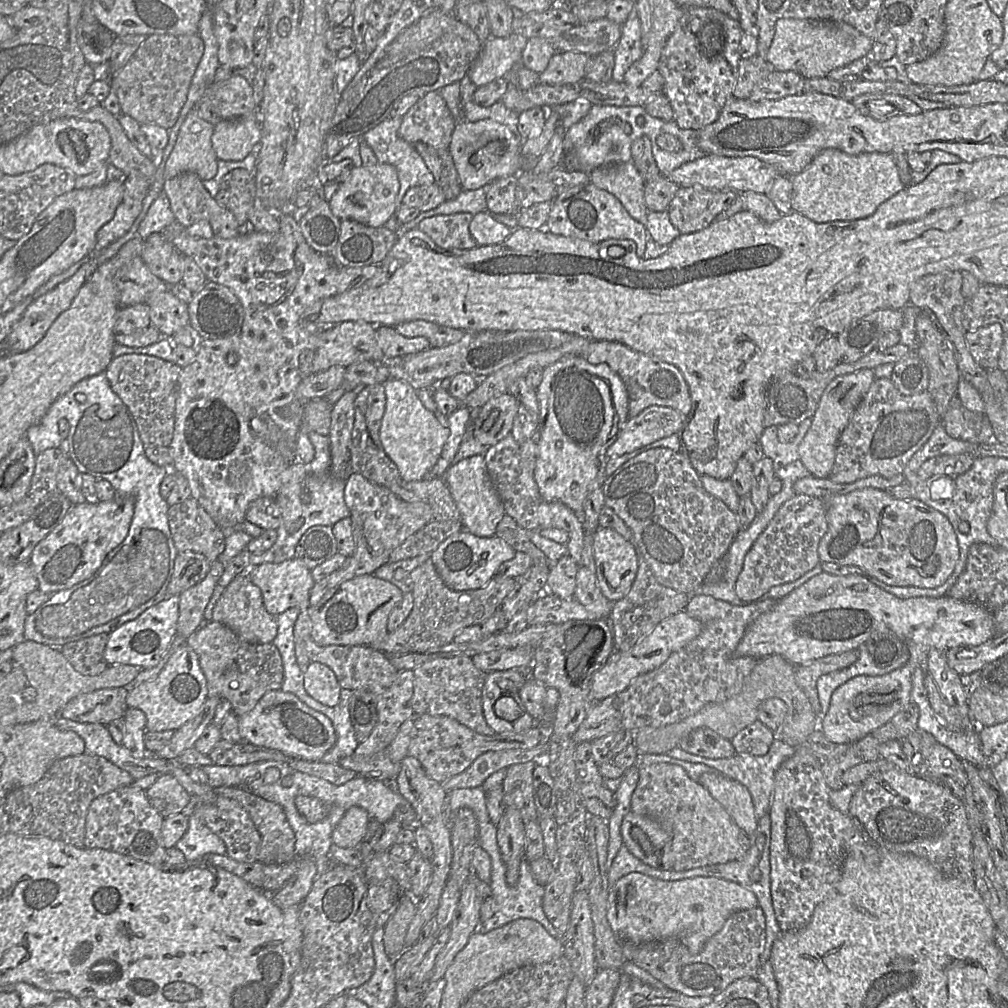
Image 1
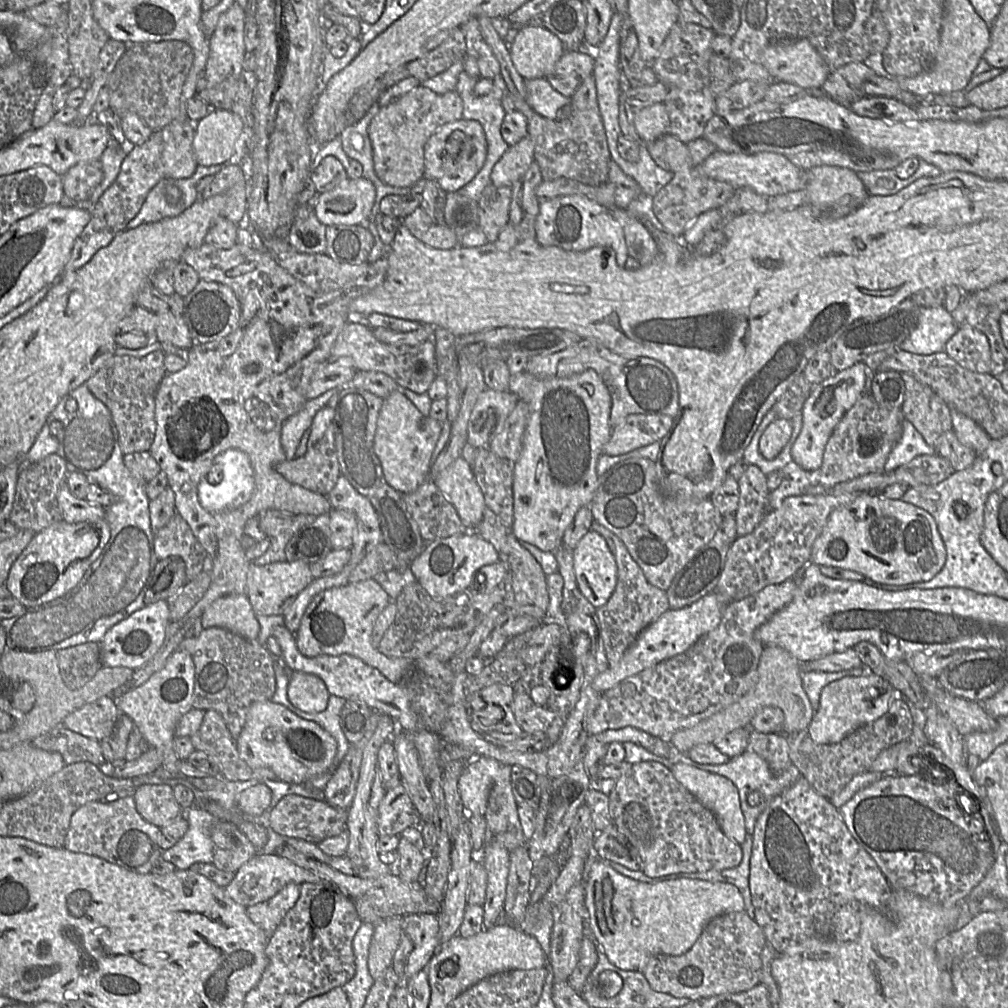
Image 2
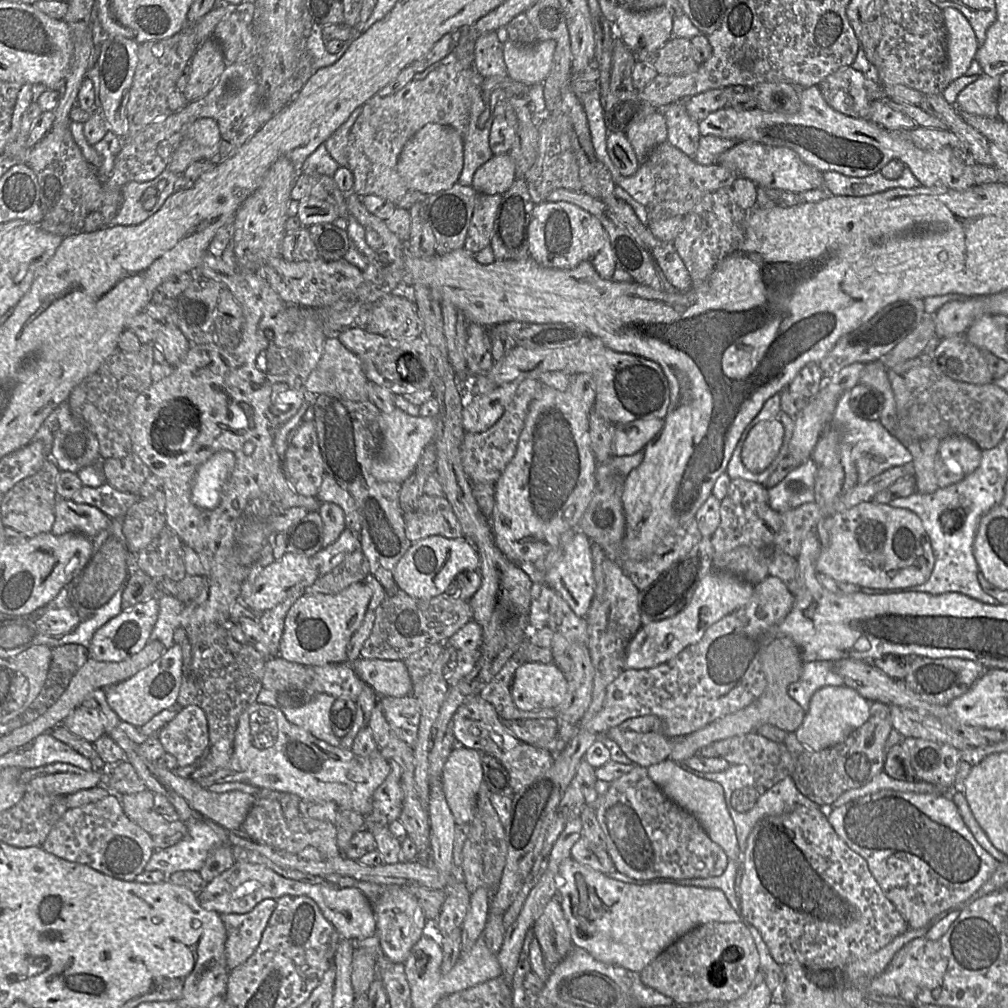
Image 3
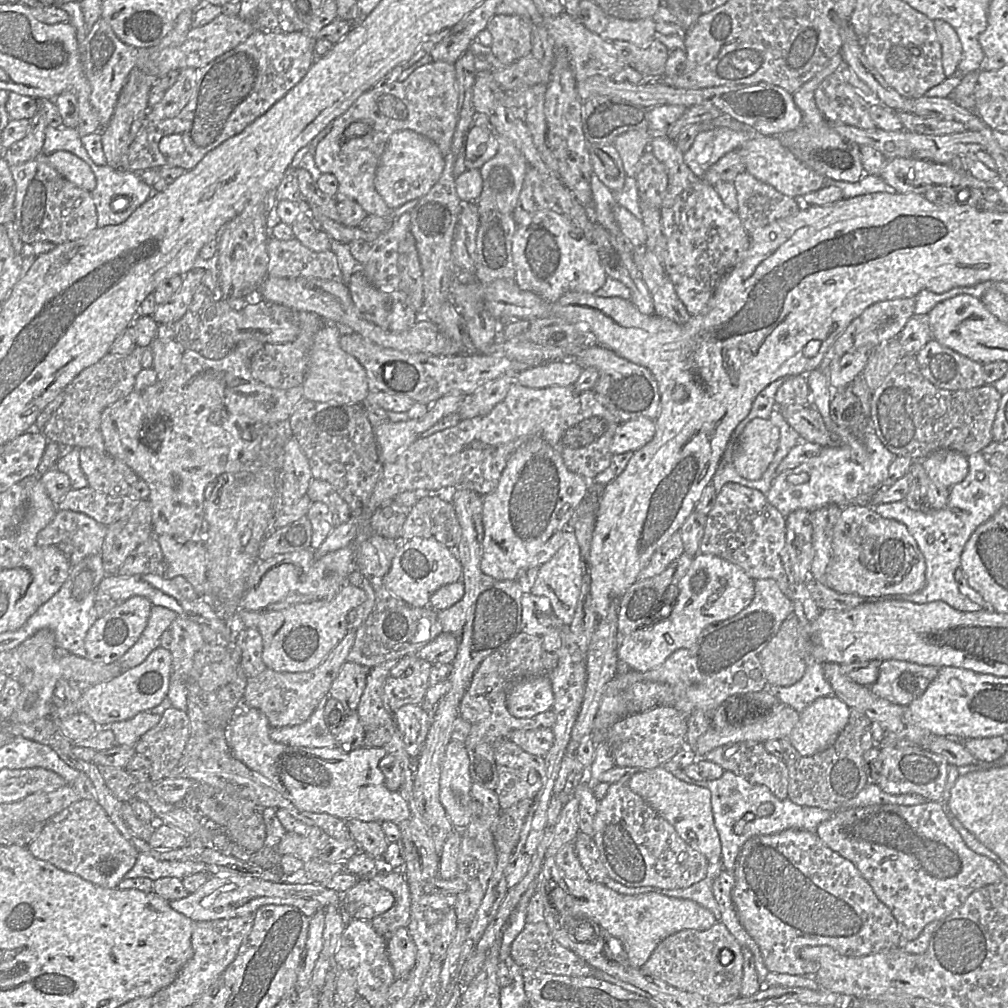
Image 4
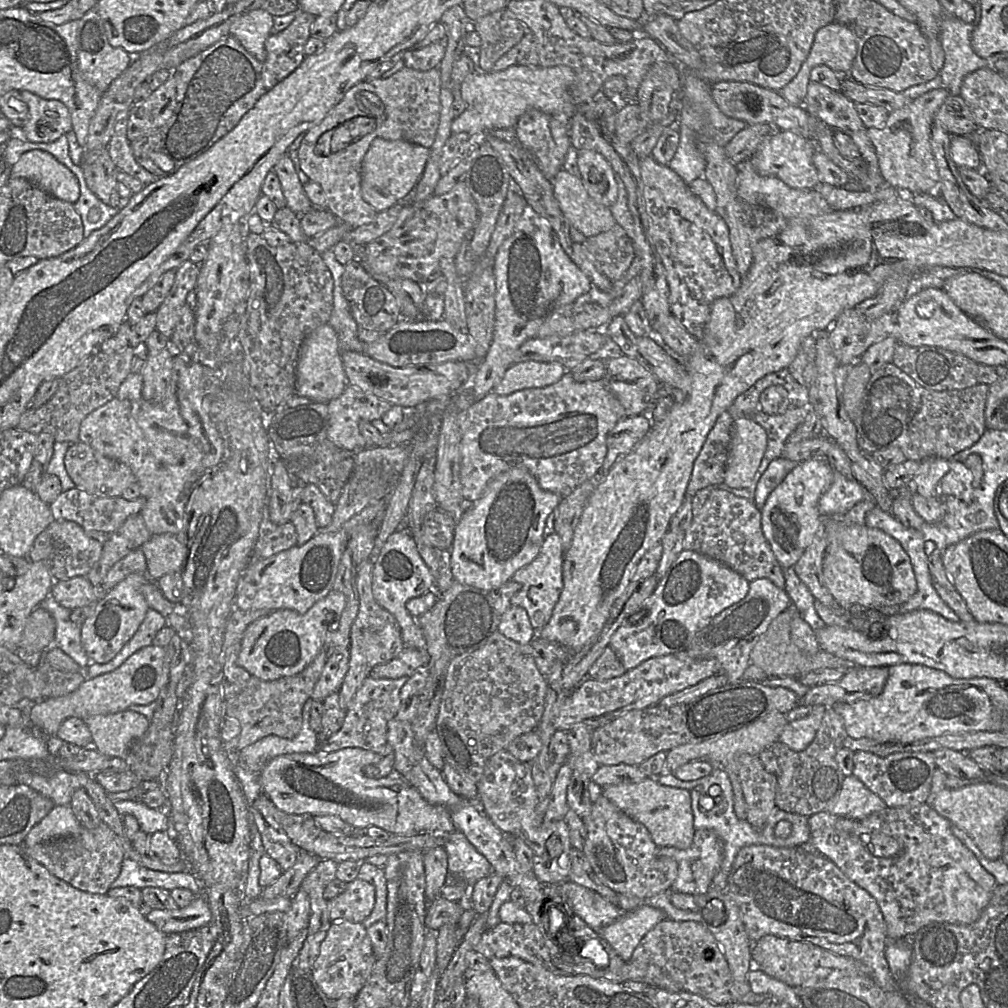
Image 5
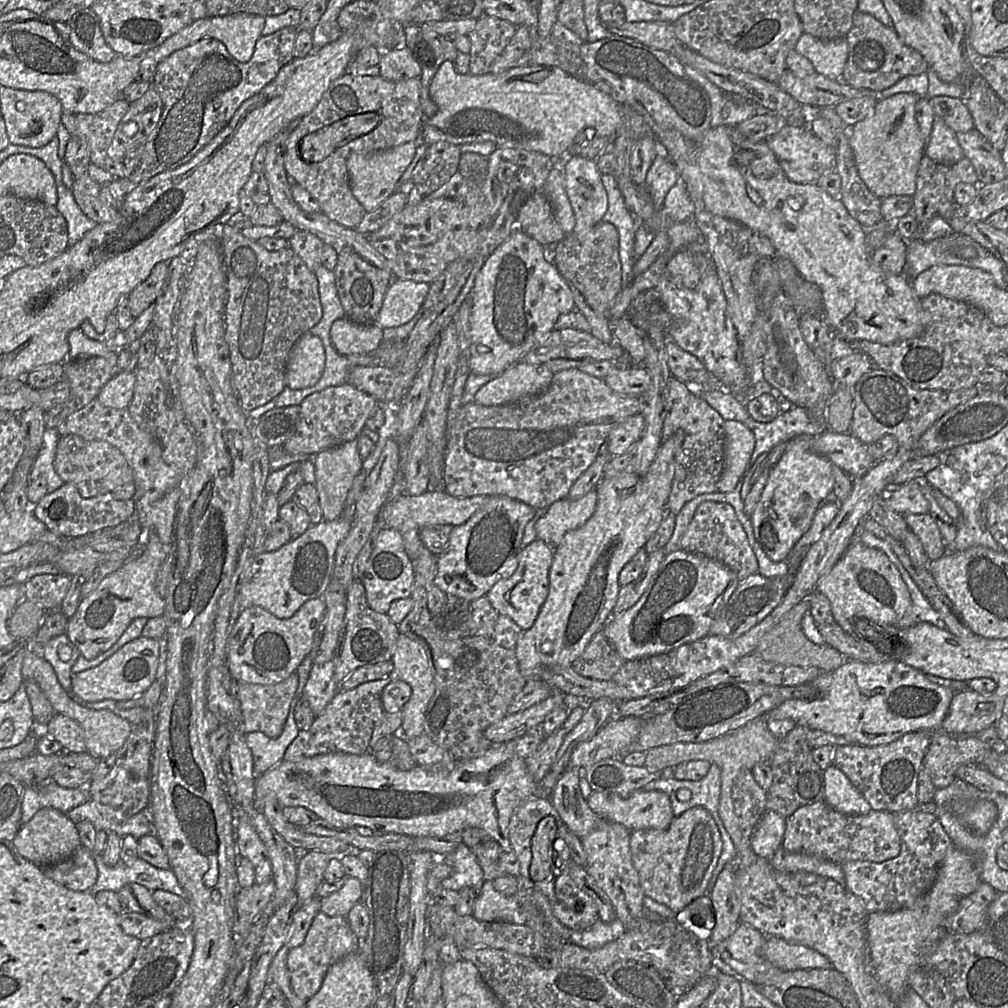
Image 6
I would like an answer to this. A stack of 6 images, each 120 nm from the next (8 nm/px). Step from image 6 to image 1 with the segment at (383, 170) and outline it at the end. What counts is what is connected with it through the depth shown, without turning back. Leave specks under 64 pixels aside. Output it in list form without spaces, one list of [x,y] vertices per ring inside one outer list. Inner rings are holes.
[[[492,120],[456,122],[448,150],[453,158],[461,188],[473,190],[493,182],[497,178],[519,174],[522,170],[521,146],[517,133],[508,126]]]

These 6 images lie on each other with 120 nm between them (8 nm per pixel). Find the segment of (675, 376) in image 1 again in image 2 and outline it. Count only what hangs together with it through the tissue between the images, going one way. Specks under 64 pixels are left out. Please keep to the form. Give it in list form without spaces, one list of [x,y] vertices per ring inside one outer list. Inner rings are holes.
[[[582,339],[559,352],[531,356],[525,372],[538,378],[567,378],[588,369],[599,374],[610,393],[612,428],[632,414],[663,414],[675,417],[679,410],[677,380],[665,365],[649,357],[625,357],[592,339]]]

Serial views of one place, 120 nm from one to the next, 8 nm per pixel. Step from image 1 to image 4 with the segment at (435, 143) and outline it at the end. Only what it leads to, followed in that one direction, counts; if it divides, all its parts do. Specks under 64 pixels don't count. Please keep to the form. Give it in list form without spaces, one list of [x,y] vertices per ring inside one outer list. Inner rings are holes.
[[[431,62],[416,68],[403,81],[395,81],[386,85],[376,85],[375,87],[364,92],[350,106],[350,108],[334,120],[316,139],[314,143],[314,160],[315,164],[322,174],[331,173],[338,180],[338,191],[336,194],[337,202],[342,200],[355,200],[366,211],[368,215],[379,217],[391,216],[391,210],[374,186],[376,170],[380,158],[386,148],[390,136],[398,131],[412,130],[436,143],[446,158],[455,129],[458,122],[458,91],[456,87],[456,72],[454,63]],[[363,121],[370,125],[367,134],[343,139],[344,130],[353,122]]]

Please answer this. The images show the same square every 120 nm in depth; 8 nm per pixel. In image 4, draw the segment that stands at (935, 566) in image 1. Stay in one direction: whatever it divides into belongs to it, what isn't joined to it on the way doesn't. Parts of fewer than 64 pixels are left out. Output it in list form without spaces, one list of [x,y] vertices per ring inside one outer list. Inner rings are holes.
[[[854,503],[842,509],[833,526],[831,560],[825,574],[828,587],[841,594],[875,598],[914,594],[925,581],[924,556],[904,524],[880,516],[869,504]]]

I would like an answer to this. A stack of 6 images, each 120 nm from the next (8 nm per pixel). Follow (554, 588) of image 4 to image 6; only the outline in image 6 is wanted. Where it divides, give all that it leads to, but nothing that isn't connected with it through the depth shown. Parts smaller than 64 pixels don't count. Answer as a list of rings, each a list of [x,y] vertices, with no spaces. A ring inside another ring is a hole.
[[[542,540],[524,546],[518,555],[518,566],[507,578],[497,582],[485,595],[493,608],[511,618],[523,631],[535,622],[549,593],[549,570],[554,557],[554,548]]]

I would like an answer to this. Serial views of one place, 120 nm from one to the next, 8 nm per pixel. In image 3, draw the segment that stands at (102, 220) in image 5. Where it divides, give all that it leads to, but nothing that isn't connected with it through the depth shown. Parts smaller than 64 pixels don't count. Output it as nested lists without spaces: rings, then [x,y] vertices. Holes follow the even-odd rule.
[[[166,169],[152,180],[132,181],[124,185],[123,202],[111,225],[139,224],[158,211],[166,199],[178,191],[174,184],[168,183],[160,199],[156,201],[158,184],[163,180],[167,182]]]

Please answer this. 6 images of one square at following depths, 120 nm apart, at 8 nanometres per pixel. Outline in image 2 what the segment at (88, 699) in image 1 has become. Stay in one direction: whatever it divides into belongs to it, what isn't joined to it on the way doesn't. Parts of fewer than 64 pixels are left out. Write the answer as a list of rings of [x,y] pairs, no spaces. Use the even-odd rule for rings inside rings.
[[[114,695],[103,696],[68,714],[62,724],[85,737],[102,741],[114,730],[121,712]]]

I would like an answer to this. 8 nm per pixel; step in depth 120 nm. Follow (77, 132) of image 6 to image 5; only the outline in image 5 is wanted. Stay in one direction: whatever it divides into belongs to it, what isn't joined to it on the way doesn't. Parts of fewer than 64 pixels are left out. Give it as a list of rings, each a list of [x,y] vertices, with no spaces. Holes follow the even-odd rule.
[[[122,112],[117,117],[113,135],[107,144],[107,151],[116,168],[138,179],[144,185],[160,179],[140,166],[133,155],[131,142],[127,138],[128,112]]]

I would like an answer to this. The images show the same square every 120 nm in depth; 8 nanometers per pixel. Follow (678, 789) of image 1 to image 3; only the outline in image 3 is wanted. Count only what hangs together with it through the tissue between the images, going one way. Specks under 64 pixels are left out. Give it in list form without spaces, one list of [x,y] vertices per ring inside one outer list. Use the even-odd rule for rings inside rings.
[[[636,766],[630,772],[613,781],[609,790],[602,796],[599,796],[596,802],[597,820],[605,835],[606,849],[611,857],[616,871],[626,876],[645,880],[658,877],[674,878],[674,879],[695,879],[708,878],[721,875],[728,866],[728,857],[725,851],[708,836],[699,821],[689,812],[680,808],[677,804],[667,798],[660,788],[648,776],[648,768]]]

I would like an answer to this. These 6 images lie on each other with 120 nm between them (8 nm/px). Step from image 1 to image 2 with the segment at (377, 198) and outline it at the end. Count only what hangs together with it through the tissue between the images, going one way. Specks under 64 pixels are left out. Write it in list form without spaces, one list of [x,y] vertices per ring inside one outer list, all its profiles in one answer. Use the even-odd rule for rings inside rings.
[[[363,176],[342,179],[334,188],[318,192],[317,202],[312,207],[315,215],[326,226],[331,225],[361,225],[367,227],[376,200],[376,188],[372,182]]]

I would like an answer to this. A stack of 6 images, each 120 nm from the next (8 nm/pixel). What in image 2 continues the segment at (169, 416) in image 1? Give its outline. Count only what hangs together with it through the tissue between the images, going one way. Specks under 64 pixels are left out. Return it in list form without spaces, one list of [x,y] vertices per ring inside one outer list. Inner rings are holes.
[[[162,350],[142,357],[114,354],[85,385],[110,410],[124,454],[150,449],[155,433],[155,394],[167,371]]]

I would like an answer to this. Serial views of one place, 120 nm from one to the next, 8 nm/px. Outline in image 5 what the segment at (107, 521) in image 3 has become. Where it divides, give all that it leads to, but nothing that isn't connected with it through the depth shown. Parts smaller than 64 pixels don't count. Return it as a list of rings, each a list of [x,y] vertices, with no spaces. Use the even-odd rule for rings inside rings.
[[[53,520],[36,537],[26,558],[30,562],[45,564],[55,581],[86,576],[100,558],[108,536],[109,534],[101,531],[86,530],[73,521]]]

